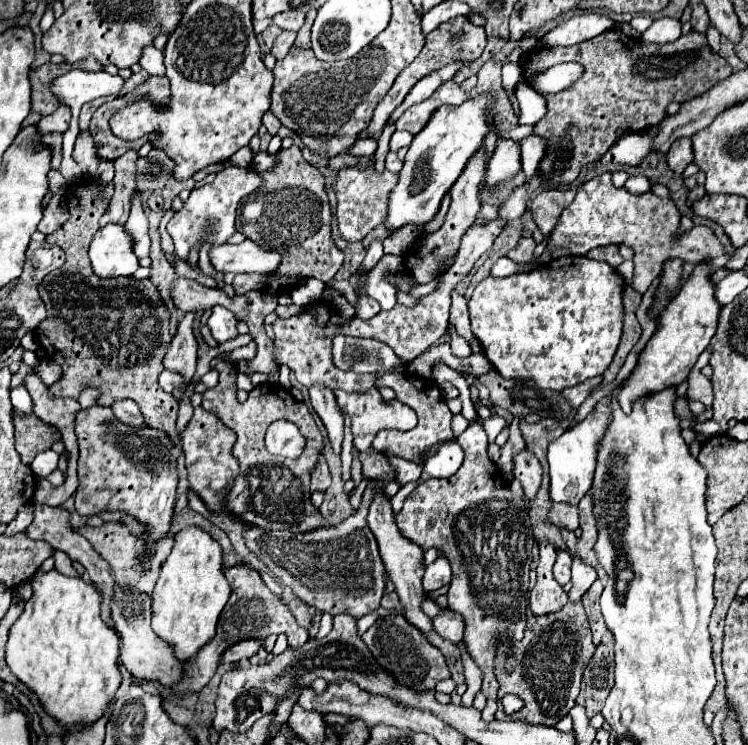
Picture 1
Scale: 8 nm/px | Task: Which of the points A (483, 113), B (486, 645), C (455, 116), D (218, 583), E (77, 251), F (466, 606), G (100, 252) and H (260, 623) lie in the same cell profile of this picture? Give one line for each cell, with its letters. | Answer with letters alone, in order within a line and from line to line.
A C
B F
D
E
G
H

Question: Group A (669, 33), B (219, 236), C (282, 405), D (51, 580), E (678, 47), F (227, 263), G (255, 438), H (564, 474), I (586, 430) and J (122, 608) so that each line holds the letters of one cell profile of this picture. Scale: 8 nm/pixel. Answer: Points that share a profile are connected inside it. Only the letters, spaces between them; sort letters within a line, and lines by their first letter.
A
B
C G
D
E
F
H I
J

